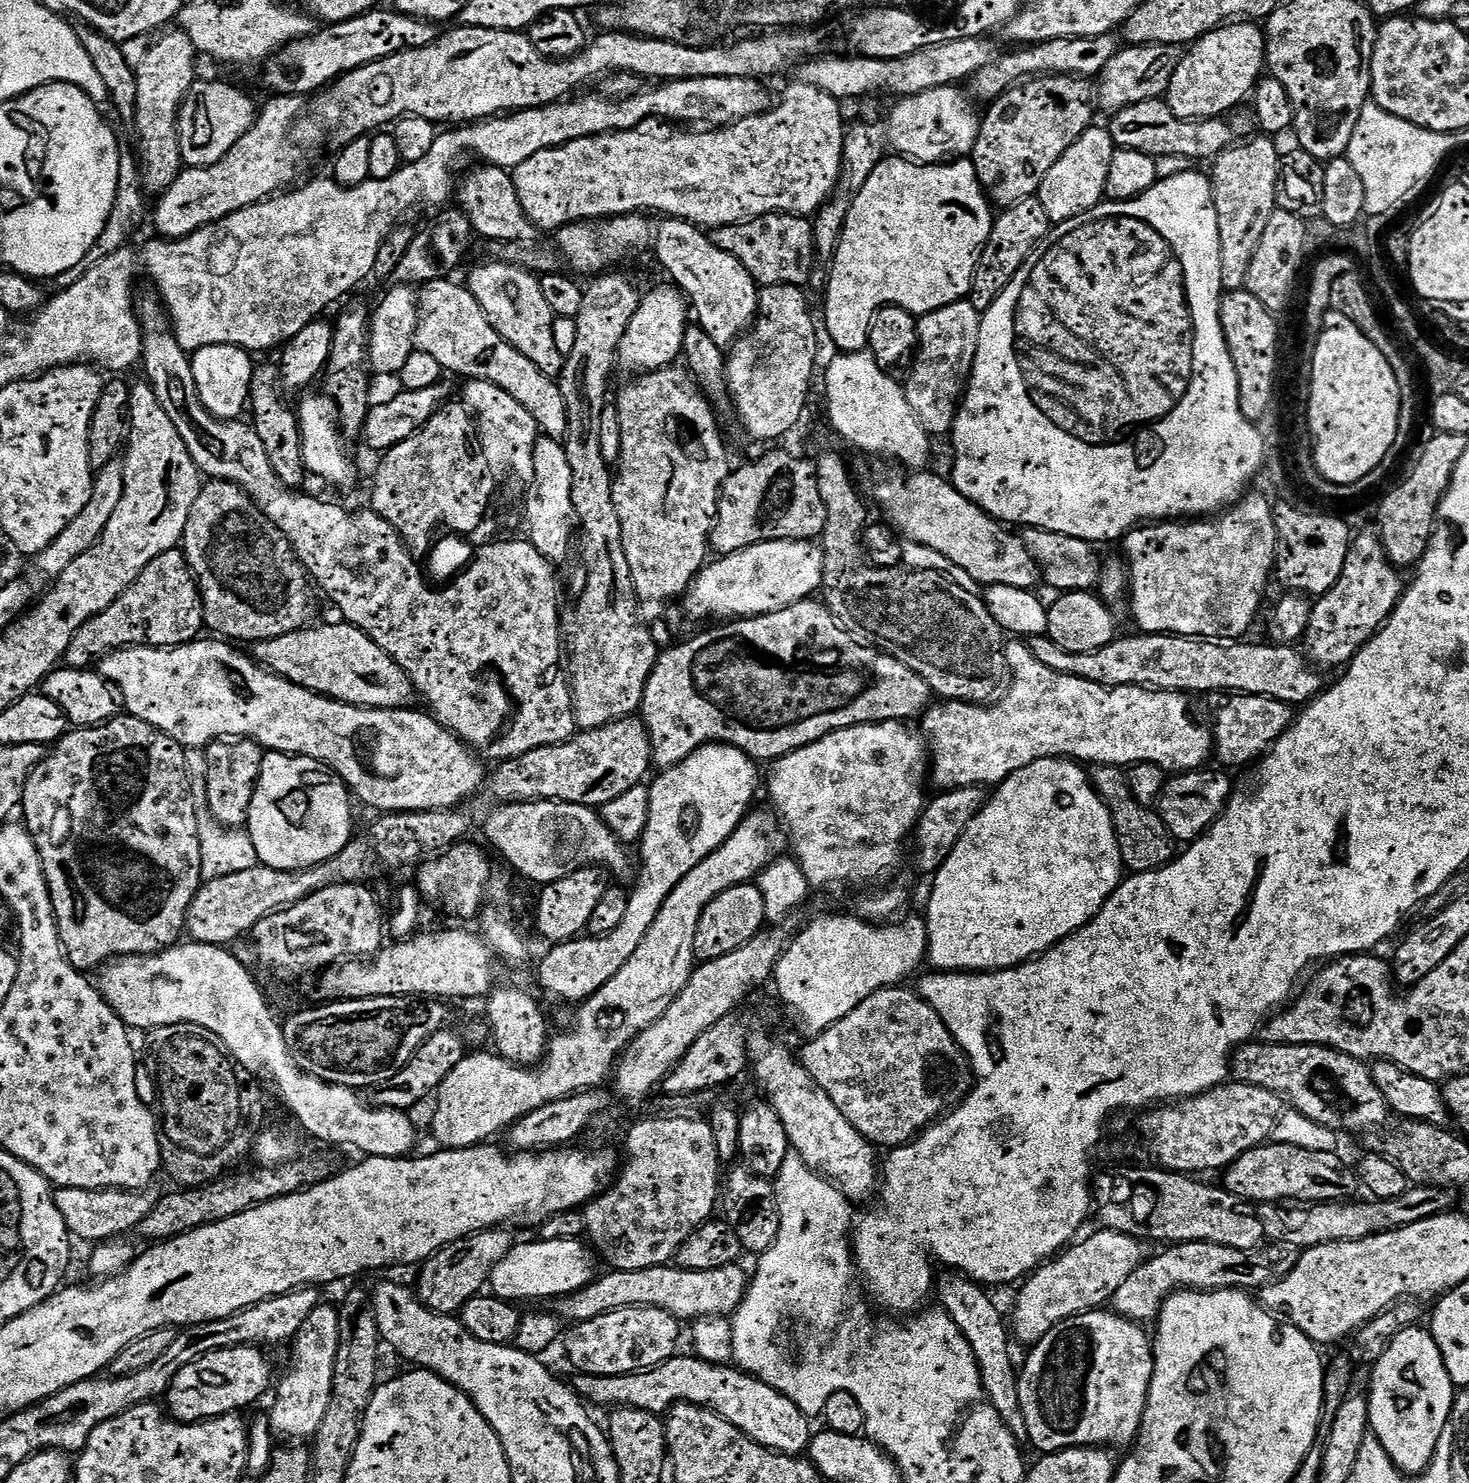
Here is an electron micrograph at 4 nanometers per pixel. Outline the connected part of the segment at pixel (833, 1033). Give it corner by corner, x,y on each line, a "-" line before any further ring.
908,986
883,988
874,994
870,994
870,998
866,998
866,1002
854,1006
854,1010
850,1010
850,1014
846,1014
846,1018
834,1022
834,1026
830,1026
824,1032
815,1033
811,1037
812,1041
804,1049
799,1049
798,1052
798,1059
810,1074
810,1078
814,1078
814,1082
818,1082
818,1086
822,1086
822,1090
826,1090
826,1094
830,1094
830,1102
834,1102
834,1106
838,1106
838,1110
842,1110
842,1114
846,1114
850,1126
857,1128
870,1143
884,1150
900,1148
903,1144
909,1144
929,1124
939,1120
942,1114
947,1113
949,1109
959,1104
962,1099
962,1091
960,1092
960,1060
962,1064
962,1053
958,1042
950,1034
950,1030
946,1030
942,1018
938,1018
936,1011
921,998
919,991
912,989
911,992
910,989
904,987

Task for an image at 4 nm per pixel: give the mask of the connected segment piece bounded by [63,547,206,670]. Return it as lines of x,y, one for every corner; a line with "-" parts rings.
174,547
166,554
158,554
158,558
154,558
154,562
150,562
150,566
146,566
146,570
142,570
142,574
138,574
135,582
119,598
110,602
110,606
106,606
106,610
102,610
102,614
90,618
90,622
86,622
86,626
82,626
78,630
78,634
74,634
74,642
70,642
63,663
70,668
88,670
99,661
100,657
107,656
108,653
114,652
118,648
137,646
174,648
182,644
191,644
205,631
205,628
204,600
200,596
200,588
196,585
192,567
188,565
183,551
179,547

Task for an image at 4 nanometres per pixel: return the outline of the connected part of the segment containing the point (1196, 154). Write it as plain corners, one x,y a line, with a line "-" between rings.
1163,99
1138,102
1134,106
1126,106
1126,110
1115,113
1111,117
1112,124
1107,130
1117,148
1138,150
1147,156
1180,155
1191,162
1205,160
1211,162
1220,153
1237,143
1238,138
1248,138
1254,132
1254,116
1251,111
1236,110
1230,119
1217,118
1215,120
1183,120
1170,110
1170,106

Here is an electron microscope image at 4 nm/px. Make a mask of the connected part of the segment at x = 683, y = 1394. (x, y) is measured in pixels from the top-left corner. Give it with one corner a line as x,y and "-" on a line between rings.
695,1354
674,1355
645,1372
631,1372
621,1376
580,1374
575,1378
574,1391
577,1396
588,1402
593,1400
596,1404
605,1404
608,1410
637,1408
667,1414
676,1404
699,1404
730,1422
730,1426
742,1430
744,1436
749,1436
771,1452
781,1452
783,1456
799,1457
807,1453
814,1435
813,1421
802,1414
802,1410
798,1410
798,1406
794,1406
786,1394
739,1367
711,1364

